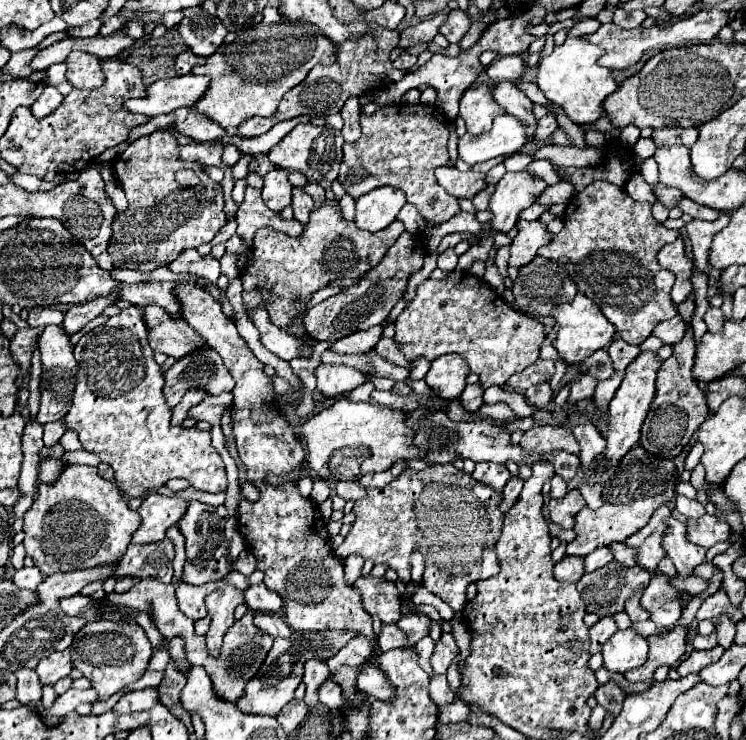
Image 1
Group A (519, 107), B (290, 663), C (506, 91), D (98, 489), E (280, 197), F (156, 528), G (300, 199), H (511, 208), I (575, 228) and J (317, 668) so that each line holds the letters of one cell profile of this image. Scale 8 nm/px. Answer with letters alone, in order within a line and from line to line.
A C
B
D
E
F
G
H
I
J

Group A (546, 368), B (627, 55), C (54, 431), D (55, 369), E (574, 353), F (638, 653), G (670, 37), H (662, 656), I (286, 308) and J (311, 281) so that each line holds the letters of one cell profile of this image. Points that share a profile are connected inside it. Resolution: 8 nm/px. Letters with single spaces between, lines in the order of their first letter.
A
B G
C
D
E
F
H
I J

